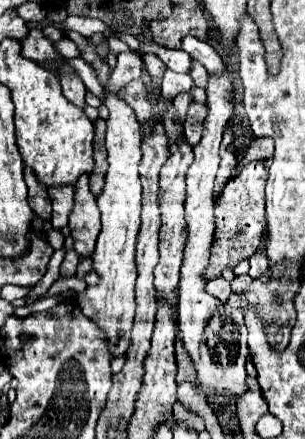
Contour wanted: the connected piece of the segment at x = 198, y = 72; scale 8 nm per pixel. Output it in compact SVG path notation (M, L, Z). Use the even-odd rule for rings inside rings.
M191 61L191 69L189 69L189 75L191 75L191 79L193 79L193 83L195 83L195 87L205 87L207 85L207 69L199 63L199 61Z

